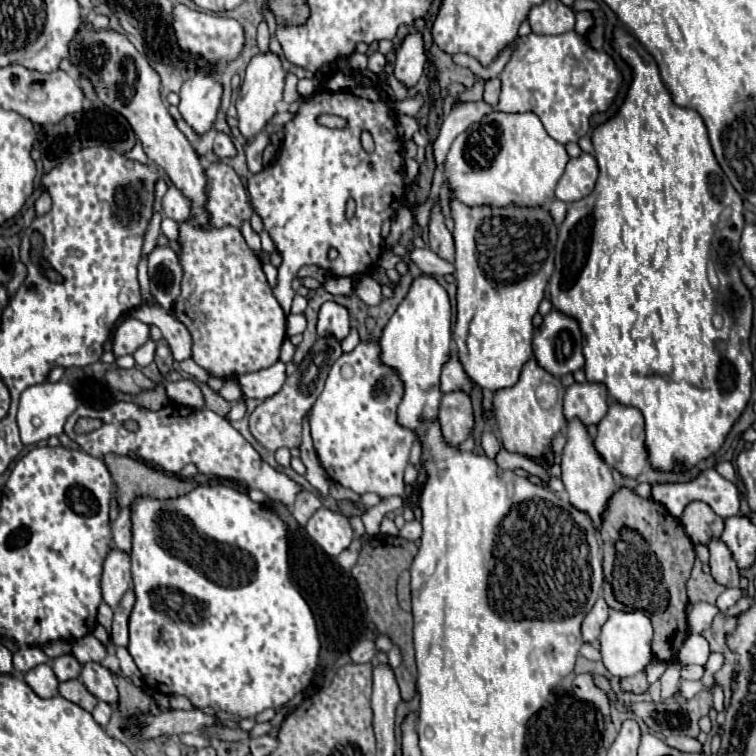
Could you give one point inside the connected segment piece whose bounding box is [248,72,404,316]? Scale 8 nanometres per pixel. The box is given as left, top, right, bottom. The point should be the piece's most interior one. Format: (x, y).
(301, 197)

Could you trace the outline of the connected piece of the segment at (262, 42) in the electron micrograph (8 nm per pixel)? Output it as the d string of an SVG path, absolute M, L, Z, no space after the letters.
M260 22L260 26L258 26L258 50L260 52L268 52L270 48L268 48L268 42L270 42L270 34L268 34L268 26L266 26L266 22Z

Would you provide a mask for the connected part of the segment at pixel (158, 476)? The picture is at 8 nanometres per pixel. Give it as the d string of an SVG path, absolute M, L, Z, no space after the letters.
M106 454L104 464L108 466L114 480L118 508L130 506L138 496L168 500L178 498L190 492L194 486L198 486L194 480L180 480L174 476L166 476L164 472L154 470L144 462L132 460L128 456Z

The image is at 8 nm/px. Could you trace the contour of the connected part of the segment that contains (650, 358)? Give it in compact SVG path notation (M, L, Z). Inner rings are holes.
M614 30L614 48L630 64L632 84L628 88L626 100L624 100L622 108L618 110L618 114L612 120L608 120L606 124L602 124L600 128L594 130L592 142L594 142L594 148L596 148L596 162L598 162L598 168L600 168L600 176L598 176L596 188L592 190L590 196L586 196L578 202L572 202L568 206L566 220L558 228L556 266L554 266L554 274L548 282L548 290L550 290L550 302L552 302L554 310L574 318L578 322L580 330L582 330L582 348L584 348L584 358L586 358L586 368L584 368L586 380L594 382L594 384L604 384L610 400L616 400L624 406L634 406L642 412L642 416L646 420L644 430L646 430L648 462L658 472L660 470L672 472L674 468L680 468L680 466L692 468L692 466L696 466L696 462L716 454L722 448L728 432L732 430L734 422L740 418L740 414L744 412L744 408L750 400L750 384L752 384L752 378L754 378L752 352L750 352L750 332L752 332L754 304L752 304L752 292L746 288L746 284L742 282L742 276L740 276L742 256L740 256L738 244L740 244L740 234L742 234L742 228L744 228L742 198L734 190L728 176L722 172L720 164L714 158L714 152L712 152L710 142L708 142L708 132L706 132L704 120L700 118L700 114L696 110L680 108L672 102L672 96L670 96L668 88L664 86L664 82L660 78L656 62L644 50L644 46L634 36L626 34L624 30ZM726 206L732 208L732 214L730 214L730 220L726 222L726 226L716 236L716 224L718 224L718 218L720 218L720 214ZM708 254L710 254L710 260L714 262L714 270L716 270L718 280L720 280L718 290L714 290L710 280L708 280Z

